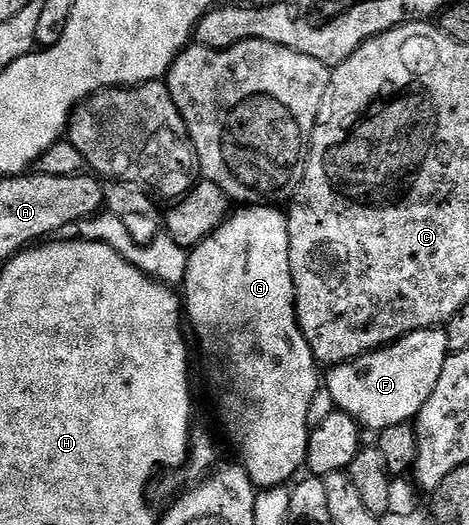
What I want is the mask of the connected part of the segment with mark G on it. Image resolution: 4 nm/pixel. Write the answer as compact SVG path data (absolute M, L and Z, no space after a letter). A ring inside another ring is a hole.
M244 205L236 210L239 211L236 214L234 211L200 246L194 247L188 253L187 271L181 283L181 298L185 303L186 321L195 329L195 338L199 341L204 356L207 357L207 363L203 366L204 372L207 373L207 382L211 386L216 386L211 398L215 401L216 408L219 409L219 422L223 425L228 440L235 445L235 450L239 453L240 458L238 461L241 463L243 471L250 476L251 483L257 488L270 488L290 483L296 477L294 474L298 470L304 469L307 461L309 404L313 400L313 396L321 389L321 370L301 332L295 315L295 289L289 268L289 232L287 231L286 213L275 206Z

